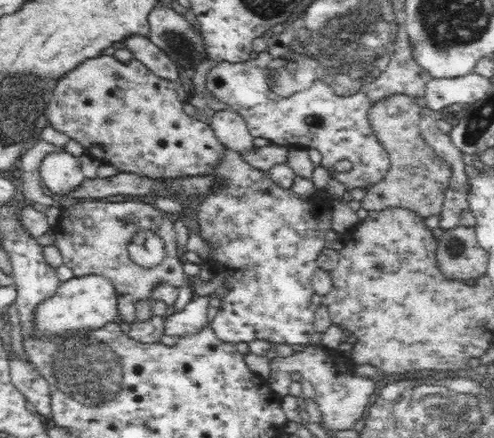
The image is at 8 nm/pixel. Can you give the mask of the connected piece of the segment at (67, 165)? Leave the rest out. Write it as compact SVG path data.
M60 150L42 159L39 173L46 191L57 196L70 195L87 179L77 156Z

